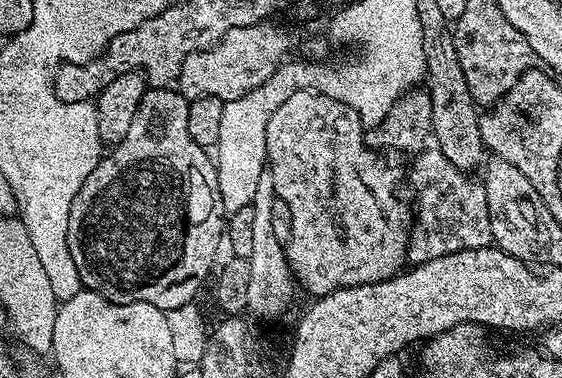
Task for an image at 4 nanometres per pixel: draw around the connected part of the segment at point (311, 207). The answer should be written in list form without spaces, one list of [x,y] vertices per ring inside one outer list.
[[[312,89],[294,91],[294,95],[290,95],[290,99],[286,99],[286,103],[282,103],[282,107],[278,107],[278,111],[274,111],[274,115],[270,115],[270,123],[266,123],[266,147],[264,148],[266,169],[267,172],[272,174],[277,198],[285,200],[287,206],[290,207],[290,237],[286,242],[288,266],[292,268],[295,284],[299,288],[301,285],[306,292],[312,293],[313,298],[325,297],[336,289],[345,289],[355,285],[369,285],[370,283],[390,279],[405,268],[406,262],[404,260],[410,257],[410,234],[414,224],[413,210],[409,206],[407,209],[400,202],[400,197],[396,194],[395,171],[390,166],[383,165],[376,158],[374,150],[368,149],[367,143],[364,142],[364,132],[366,132],[366,126],[354,111],[354,107],[346,107],[346,103],[338,103],[338,99],[330,99]]]

